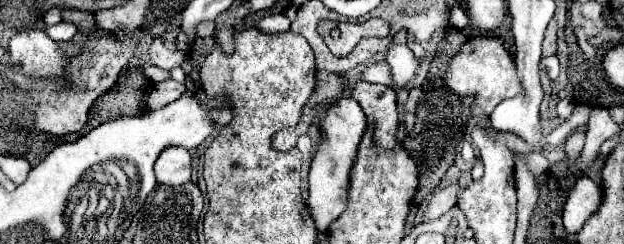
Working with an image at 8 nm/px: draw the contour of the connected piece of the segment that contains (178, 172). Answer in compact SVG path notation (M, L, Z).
M165 148L155 162L157 182L163 186L181 186L191 180L191 154L185 148Z

